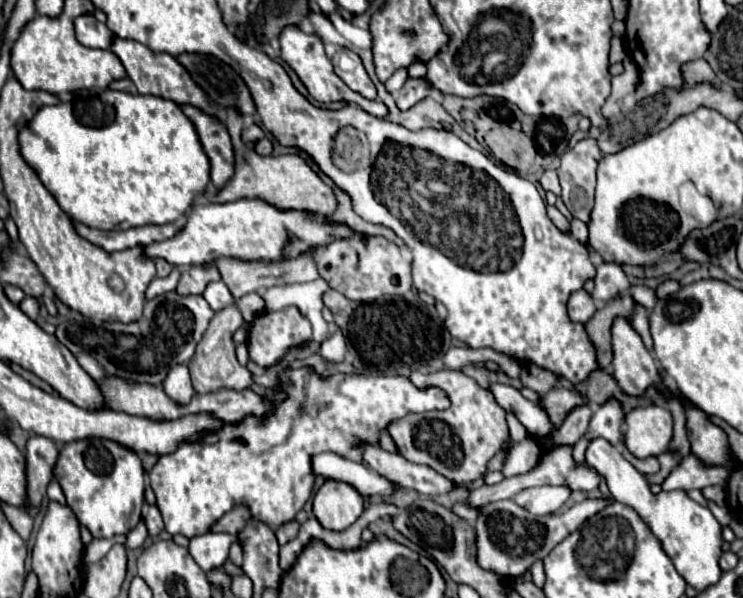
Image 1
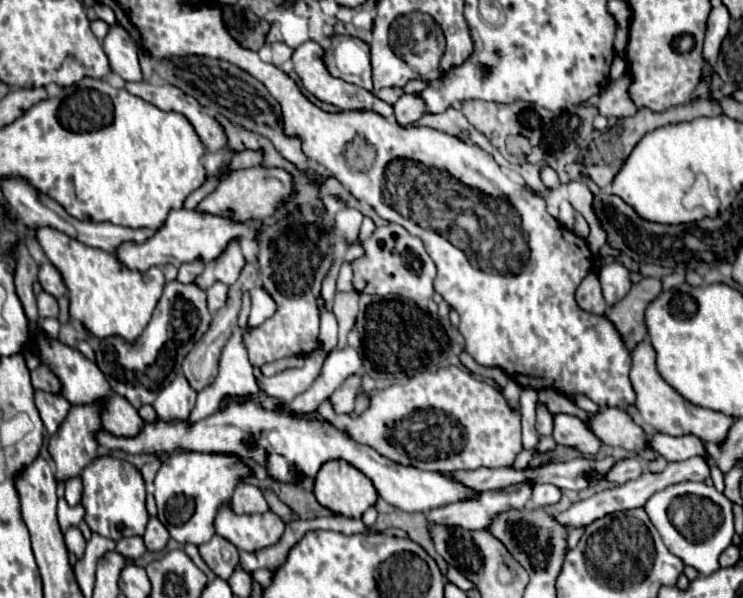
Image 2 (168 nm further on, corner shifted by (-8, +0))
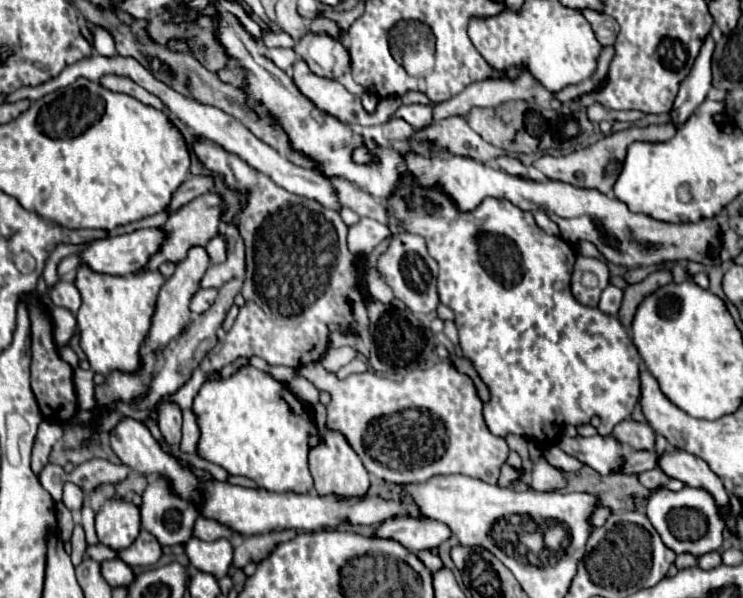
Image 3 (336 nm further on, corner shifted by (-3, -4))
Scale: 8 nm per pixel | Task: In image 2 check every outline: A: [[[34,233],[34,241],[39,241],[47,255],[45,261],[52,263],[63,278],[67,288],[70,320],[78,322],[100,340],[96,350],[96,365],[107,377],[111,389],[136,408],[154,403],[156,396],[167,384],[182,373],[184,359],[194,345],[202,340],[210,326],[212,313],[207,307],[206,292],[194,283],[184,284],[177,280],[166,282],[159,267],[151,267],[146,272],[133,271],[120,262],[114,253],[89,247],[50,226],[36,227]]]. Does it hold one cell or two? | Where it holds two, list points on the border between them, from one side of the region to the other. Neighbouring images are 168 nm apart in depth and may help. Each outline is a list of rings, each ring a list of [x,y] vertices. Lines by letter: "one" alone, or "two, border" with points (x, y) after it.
A: two, border (166, 282), (148, 323), (135, 339), (127, 340), (120, 335), (108, 335), (99, 339)

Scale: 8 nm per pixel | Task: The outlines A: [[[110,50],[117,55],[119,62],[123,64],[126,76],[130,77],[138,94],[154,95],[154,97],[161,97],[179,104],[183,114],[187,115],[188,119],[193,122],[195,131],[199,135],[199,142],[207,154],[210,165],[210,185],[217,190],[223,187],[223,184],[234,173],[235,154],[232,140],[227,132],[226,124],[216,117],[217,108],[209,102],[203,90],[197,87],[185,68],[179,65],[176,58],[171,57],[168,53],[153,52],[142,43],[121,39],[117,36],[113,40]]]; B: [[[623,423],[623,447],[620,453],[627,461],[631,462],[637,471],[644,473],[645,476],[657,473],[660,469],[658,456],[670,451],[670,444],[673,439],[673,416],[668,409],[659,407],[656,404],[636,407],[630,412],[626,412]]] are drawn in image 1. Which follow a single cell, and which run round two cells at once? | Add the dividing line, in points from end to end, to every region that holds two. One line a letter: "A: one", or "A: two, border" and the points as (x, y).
A: two, border (179, 104), (190, 103), (215, 116)
B: two, border (623, 444), (638, 458), (646, 456), (657, 457)

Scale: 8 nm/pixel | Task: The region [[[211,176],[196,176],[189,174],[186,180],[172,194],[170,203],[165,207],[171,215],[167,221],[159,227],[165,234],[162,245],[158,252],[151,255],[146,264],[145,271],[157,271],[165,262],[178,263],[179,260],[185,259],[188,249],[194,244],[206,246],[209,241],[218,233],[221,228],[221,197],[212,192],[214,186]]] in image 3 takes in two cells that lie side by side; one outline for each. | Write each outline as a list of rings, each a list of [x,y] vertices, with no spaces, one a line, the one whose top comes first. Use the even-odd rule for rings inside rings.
[[[189,174],[186,180],[174,193],[172,194],[170,203],[165,207],[168,213],[176,213],[186,203],[190,203],[192,199],[206,192],[211,192],[214,186],[213,178],[211,176],[196,176]]]
[[[212,191],[195,197],[190,203],[181,207],[179,211],[172,213],[167,221],[159,227],[165,237],[162,245],[158,248],[158,252],[154,252],[154,255],[148,259],[145,271],[157,271],[160,265],[165,262],[178,263],[179,260],[186,258],[188,249],[194,244],[206,246],[221,228],[222,213],[221,197]]]

